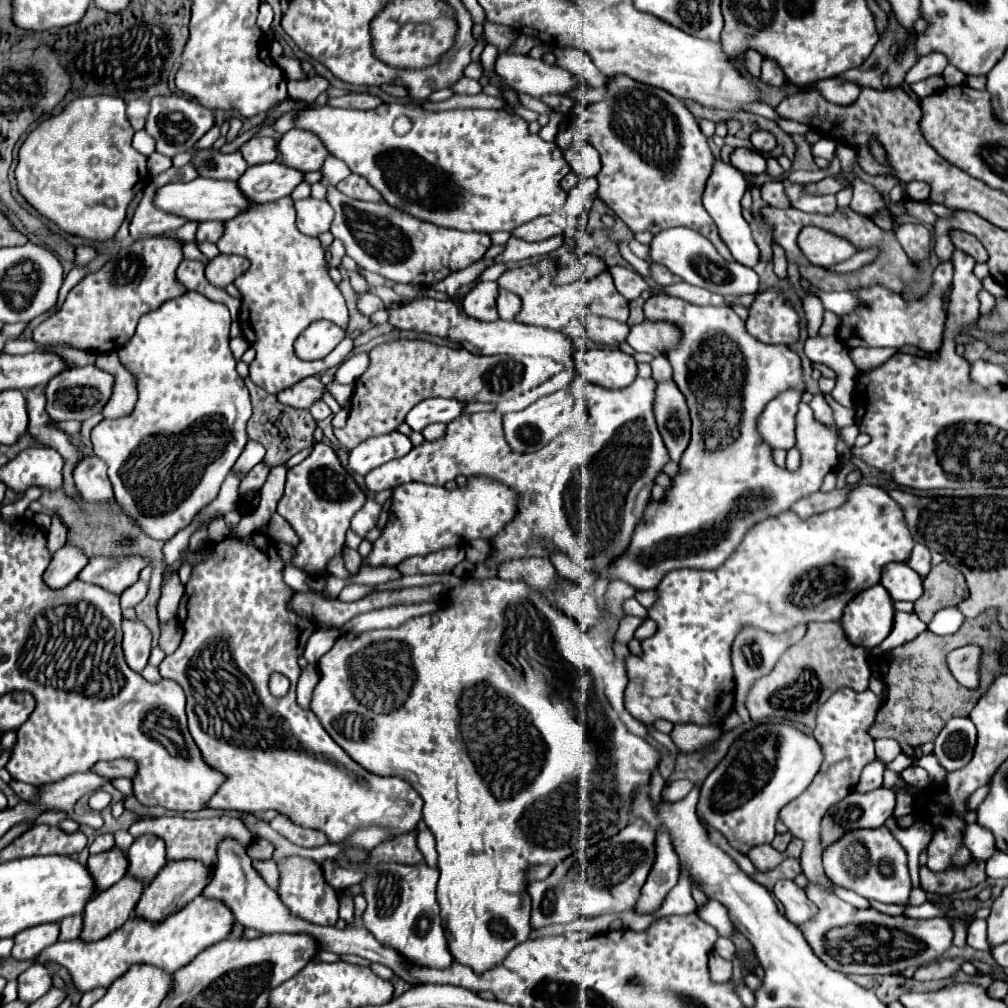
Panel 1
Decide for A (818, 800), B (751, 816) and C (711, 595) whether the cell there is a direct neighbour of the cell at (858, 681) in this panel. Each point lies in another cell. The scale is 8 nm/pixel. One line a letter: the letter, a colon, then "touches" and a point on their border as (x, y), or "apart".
A: touches (830, 696)
B: touches (771, 720)
C: touches (823, 621)

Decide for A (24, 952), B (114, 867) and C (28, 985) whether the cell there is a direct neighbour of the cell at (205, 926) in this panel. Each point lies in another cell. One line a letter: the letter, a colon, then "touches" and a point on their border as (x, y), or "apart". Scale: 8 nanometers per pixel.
A: touches (44, 948)
B: apart
C: touches (40, 964)

